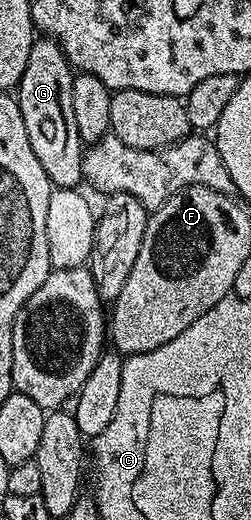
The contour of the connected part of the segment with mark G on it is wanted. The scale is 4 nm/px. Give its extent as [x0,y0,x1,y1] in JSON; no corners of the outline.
[17,38,85,189]

